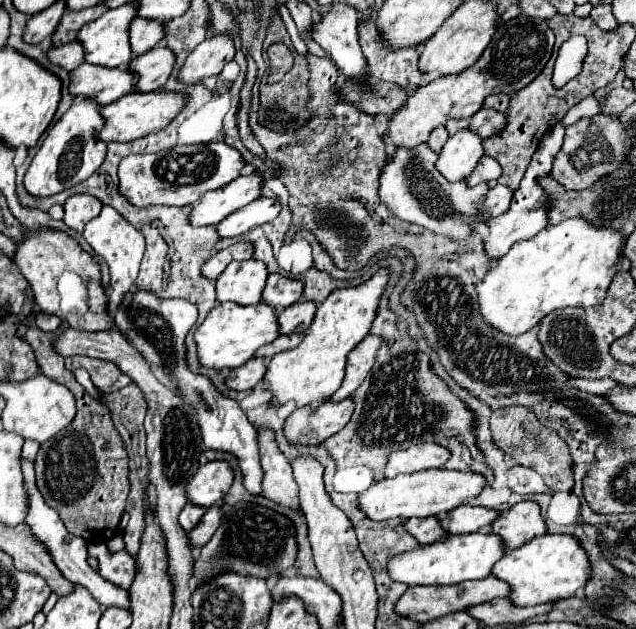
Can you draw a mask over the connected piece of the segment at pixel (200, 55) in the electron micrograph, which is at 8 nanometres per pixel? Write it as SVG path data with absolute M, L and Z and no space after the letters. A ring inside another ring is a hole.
M228 33L208 35L186 59L180 69L180 79L186 83L196 83L206 77L216 77L222 71L222 65L232 61L236 55L234 39Z

